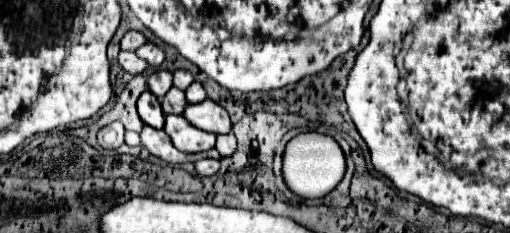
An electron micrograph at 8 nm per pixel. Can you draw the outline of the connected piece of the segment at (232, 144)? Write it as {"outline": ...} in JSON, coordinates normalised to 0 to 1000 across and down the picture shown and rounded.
{"outline":[[[449,567],[449,575],[429,575],[422,635],[429,644],[433,670],[453,670],[453,661],[461,652],[461,635],[465,635],[465,592],[461,592],[461,575],[457,575],[457,567]]]}

